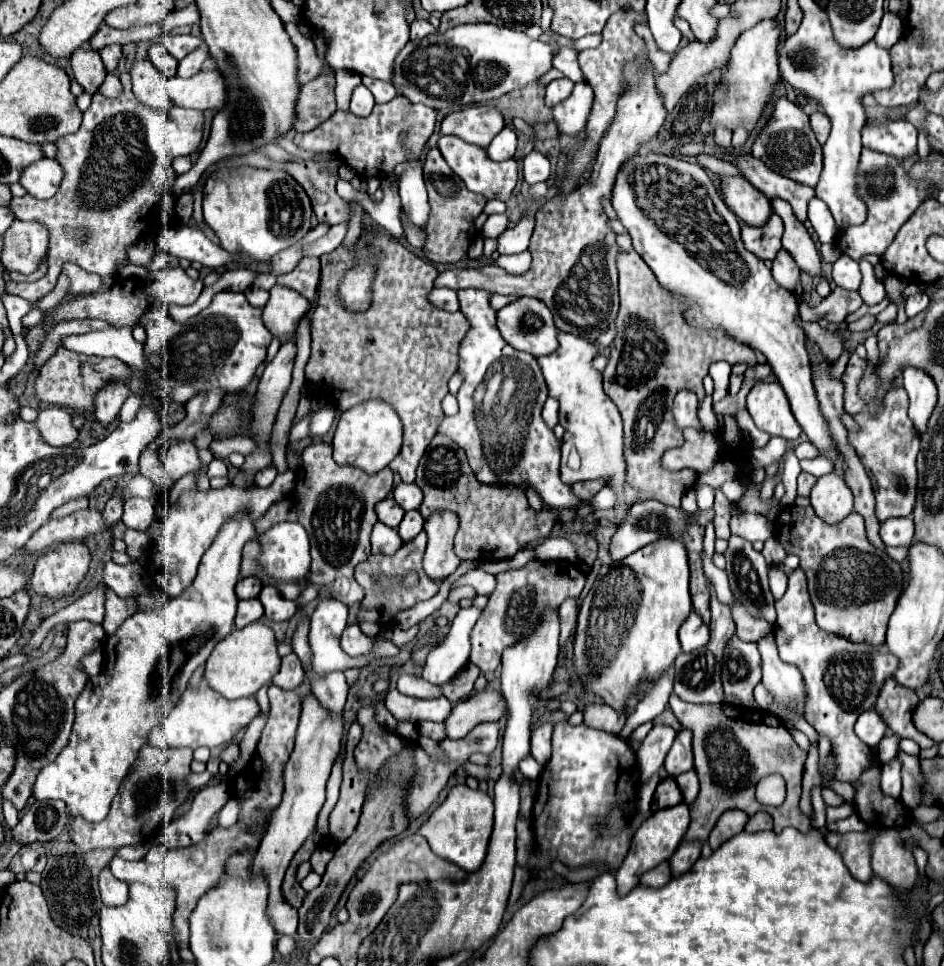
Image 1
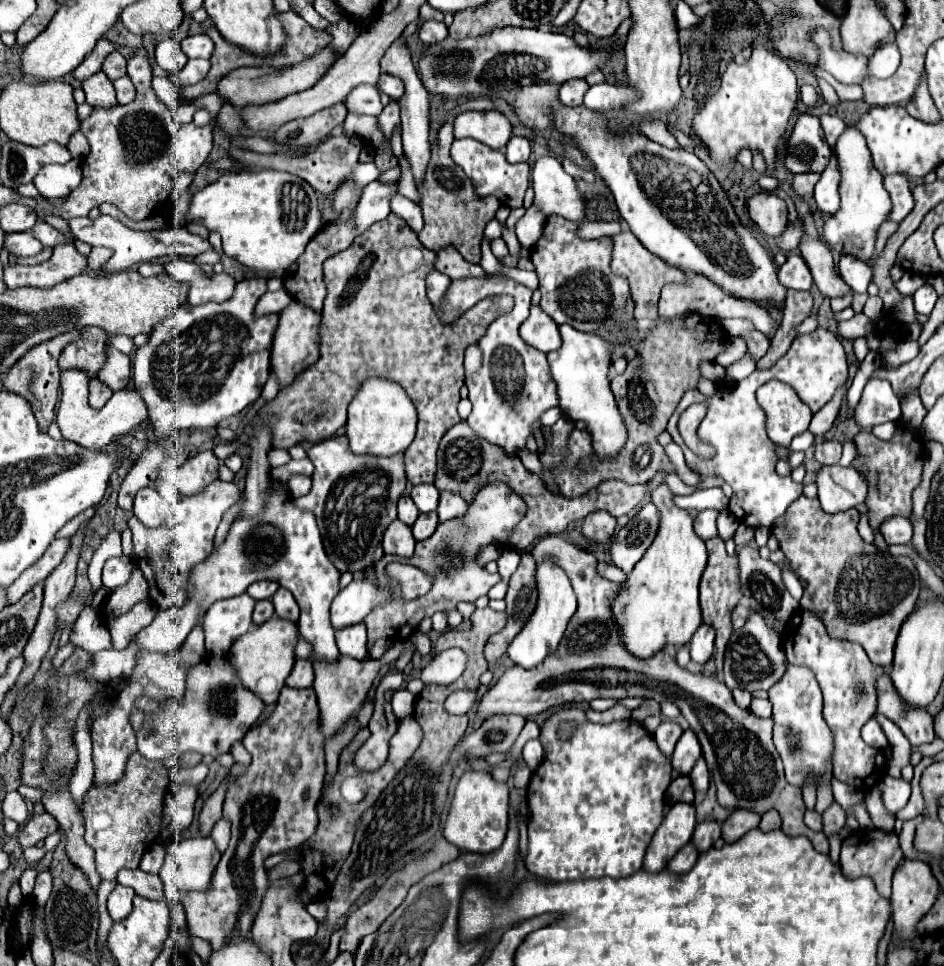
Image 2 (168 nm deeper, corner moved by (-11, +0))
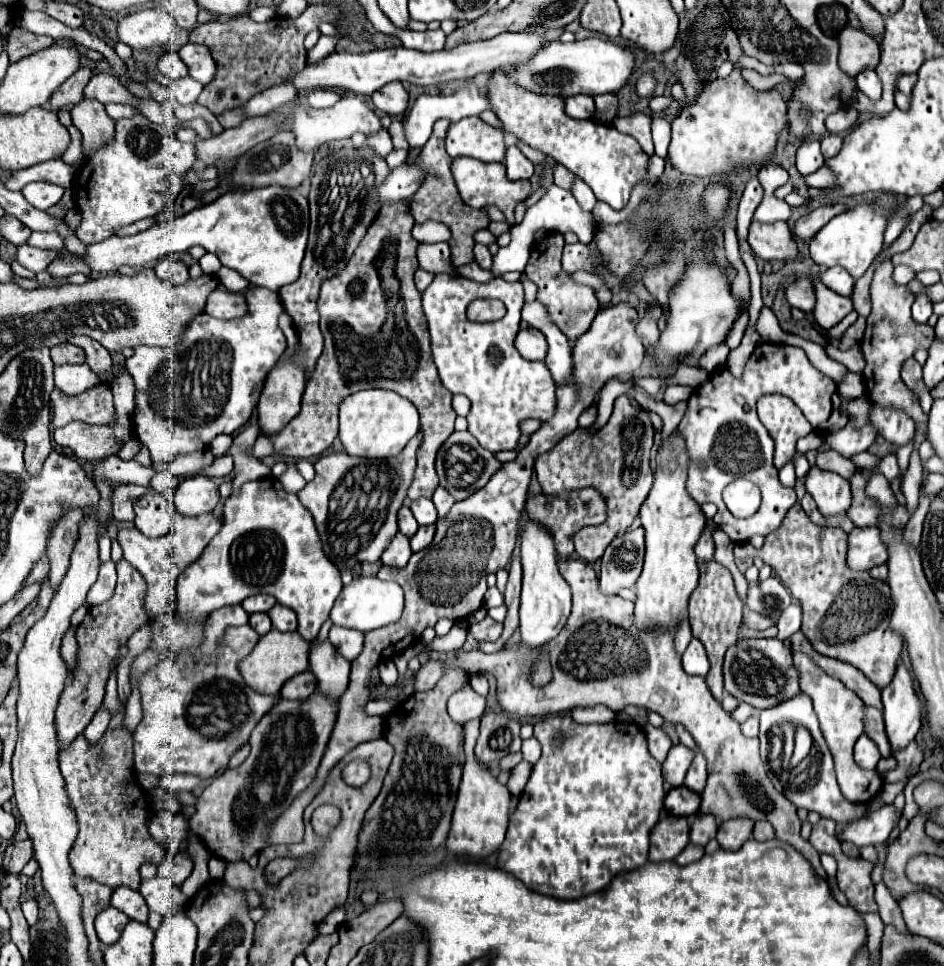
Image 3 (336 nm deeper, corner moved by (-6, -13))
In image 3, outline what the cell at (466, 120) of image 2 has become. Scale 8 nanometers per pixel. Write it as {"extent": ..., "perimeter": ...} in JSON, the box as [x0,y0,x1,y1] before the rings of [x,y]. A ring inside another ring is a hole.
{"extent":[447,117,503,161],"perimeter":[[[465,117],[447,129],[447,153],[451,157],[473,157],[479,161],[503,161],[503,129],[491,127],[479,117]]]}

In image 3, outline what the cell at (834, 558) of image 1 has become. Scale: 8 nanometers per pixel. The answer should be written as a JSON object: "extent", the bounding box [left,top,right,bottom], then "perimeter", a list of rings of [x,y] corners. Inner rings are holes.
{"extent":[734,503,903,689],"perimeter":[[[795,503],[789,509],[787,517],[783,519],[783,525],[765,537],[765,545],[760,549],[755,549],[748,542],[735,544],[734,547],[734,556],[737,559],[760,557],[767,565],[771,565],[773,571],[783,581],[783,585],[793,593],[793,597],[799,599],[803,607],[801,631],[811,641],[817,653],[851,663],[853,667],[863,671],[871,683],[883,689],[891,683],[903,649],[903,639],[889,629],[889,619],[893,609],[889,585],[885,581],[873,579],[867,571],[847,569],[845,555],[847,555],[847,533],[843,529],[829,529],[815,525],[799,503]]]}

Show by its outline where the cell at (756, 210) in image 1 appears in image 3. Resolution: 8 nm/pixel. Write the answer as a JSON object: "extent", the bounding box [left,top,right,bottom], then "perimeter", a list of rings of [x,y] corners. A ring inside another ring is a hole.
{"extent":[747,221,797,261],"perimeter":[[[783,221],[753,223],[747,241],[753,253],[765,261],[793,261],[797,257],[797,241]]]}

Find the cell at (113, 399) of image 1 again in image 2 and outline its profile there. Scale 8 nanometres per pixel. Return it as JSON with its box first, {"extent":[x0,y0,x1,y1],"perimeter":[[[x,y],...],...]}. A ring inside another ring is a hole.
{"extent":[98,346,130,392],"perimeter":[[[108,346],[108,360],[98,372],[98,380],[108,384],[112,392],[128,388],[130,386],[130,358],[122,352],[116,352],[112,346]]]}

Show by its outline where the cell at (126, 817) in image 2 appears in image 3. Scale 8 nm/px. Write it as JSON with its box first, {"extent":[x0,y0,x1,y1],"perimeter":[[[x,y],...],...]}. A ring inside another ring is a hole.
{"extent":[59,727,165,891],"perimeter":[[[117,727],[113,731],[107,729],[103,739],[93,747],[83,735],[79,735],[69,747],[61,747],[59,767],[79,823],[79,835],[69,851],[73,873],[81,879],[93,879],[113,889],[125,885],[137,891],[141,885],[139,867],[143,863],[159,865],[165,851],[147,831],[145,791],[137,787],[131,755],[131,733]]]}

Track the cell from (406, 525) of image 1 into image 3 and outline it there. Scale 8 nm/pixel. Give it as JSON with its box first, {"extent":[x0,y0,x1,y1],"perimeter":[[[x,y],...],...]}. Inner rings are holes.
{"extent":[411,525,435,553],"perimeter":[[[435,525],[419,527],[419,531],[411,537],[411,549],[417,553],[417,551],[429,547],[429,543],[433,541],[433,535],[435,535]]]}

